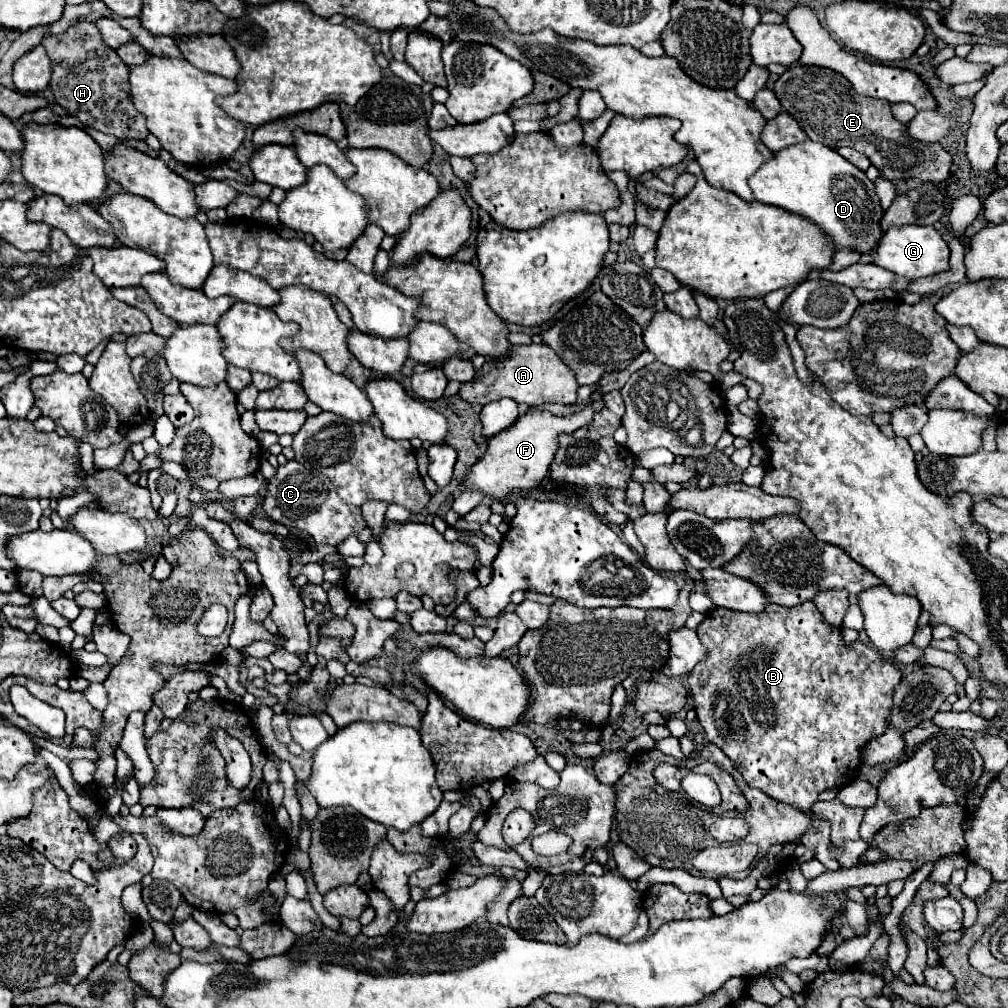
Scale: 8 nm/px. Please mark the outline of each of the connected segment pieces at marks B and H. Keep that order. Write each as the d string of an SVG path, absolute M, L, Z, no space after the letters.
M805 601L805 603L795 605L795 607L783 607L783 605L771 603L771 605L767 605L767 609L763 613L739 613L739 611L717 607L699 625L697 635L709 649L707 661L699 663L689 673L689 679L687 679L689 691L691 691L693 701L695 701L697 719L703 727L705 737L711 743L715 743L721 751L725 751L727 757L733 759L735 767L741 771L741 775L745 777L749 787L761 789L763 793L767 793L769 797L773 797L777 801L783 801L787 805L795 805L799 811L808 812L811 811L813 803L817 801L821 791L833 789L833 787L835 789L845 787L859 777L859 763L863 761L861 751L871 739L879 737L887 729L889 717L893 711L893 689L901 681L901 671L889 659L881 657L875 649L863 645L861 641L855 641L853 645L845 645L841 631L831 629L829 625L823 625L823 619L819 617L819 613L811 601Z
M79 19L75 21L65 33L59 35L47 35L41 45L47 49L47 55L51 59L53 65L53 77L51 77L51 91L55 95L55 101L69 111L69 115L77 117L83 125L97 129L101 133L109 133L115 135L117 139L125 141L125 139L137 139L137 141L145 141L149 135L147 129L147 119L143 117L141 111L135 109L135 105L131 103L131 93L129 93L129 67L121 61L121 57L117 55L115 49L111 49L103 37L101 31L95 23Z

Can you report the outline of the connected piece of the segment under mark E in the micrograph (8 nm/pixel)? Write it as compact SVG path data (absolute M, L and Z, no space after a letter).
M801 63L787 67L775 83L775 95L783 109L799 121L811 141L823 143L835 151L843 145L857 149L867 155L889 181L915 177L925 183L941 183L951 175L953 157L941 143L923 143L913 139L907 133L907 127L893 117L889 101L855 93L851 83L833 69Z

